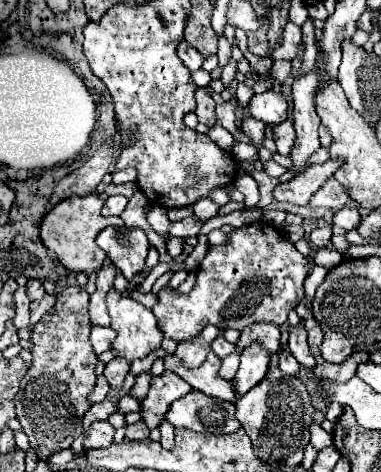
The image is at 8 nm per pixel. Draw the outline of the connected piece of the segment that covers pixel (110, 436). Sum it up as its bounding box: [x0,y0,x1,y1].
[84,420,114,448]

